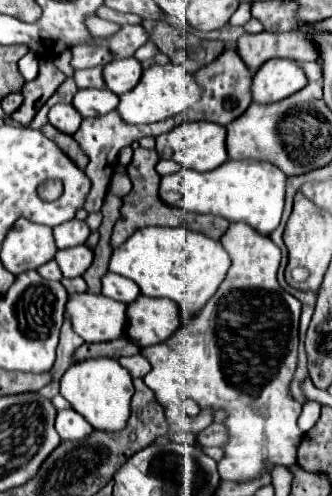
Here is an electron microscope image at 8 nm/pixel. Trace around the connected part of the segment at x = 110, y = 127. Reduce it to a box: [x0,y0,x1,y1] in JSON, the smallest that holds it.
[74,110,180,212]

